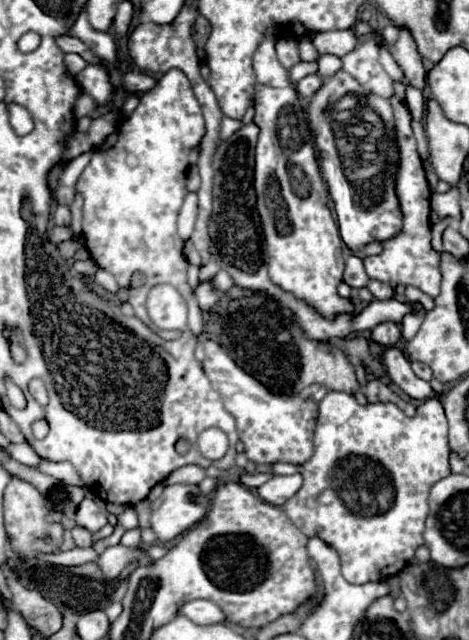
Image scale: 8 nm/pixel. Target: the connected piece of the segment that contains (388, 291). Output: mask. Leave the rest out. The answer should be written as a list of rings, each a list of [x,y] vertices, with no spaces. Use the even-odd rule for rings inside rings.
[[[370,281],[368,291],[374,295],[374,299],[392,299],[394,297],[394,289],[382,281]]]

